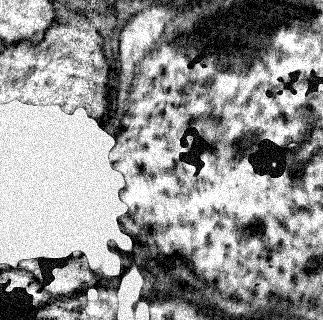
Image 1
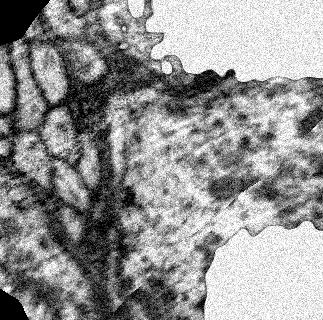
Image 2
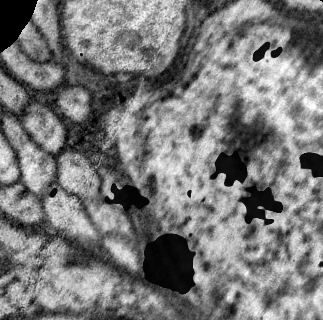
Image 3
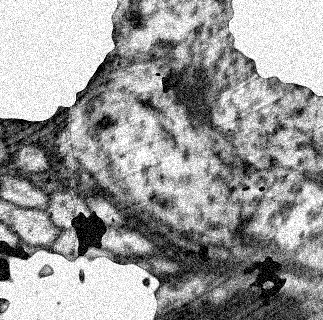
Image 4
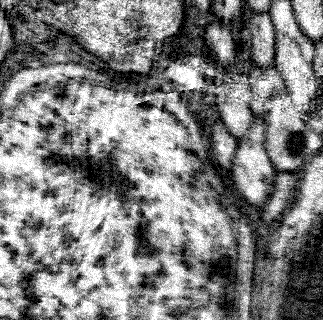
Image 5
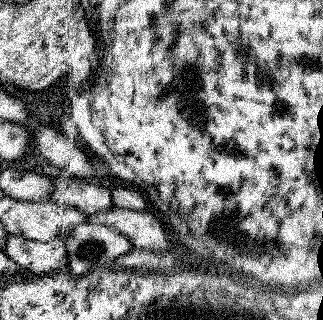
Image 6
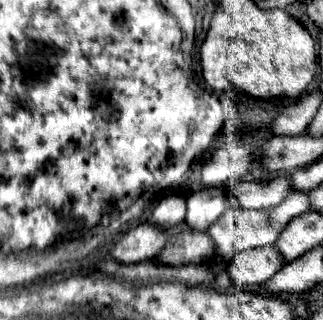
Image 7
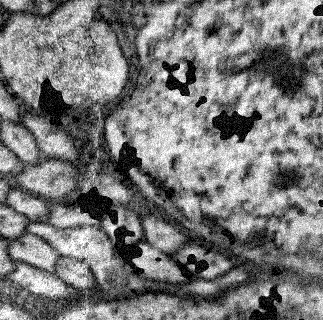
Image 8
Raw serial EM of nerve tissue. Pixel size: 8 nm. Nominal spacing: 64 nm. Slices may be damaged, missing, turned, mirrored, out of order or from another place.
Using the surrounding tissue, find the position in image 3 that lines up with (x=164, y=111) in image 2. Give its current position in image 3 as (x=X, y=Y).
(x=157, y=103)

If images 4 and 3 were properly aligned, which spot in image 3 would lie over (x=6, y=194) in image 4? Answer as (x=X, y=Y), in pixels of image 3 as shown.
(x=32, y=133)

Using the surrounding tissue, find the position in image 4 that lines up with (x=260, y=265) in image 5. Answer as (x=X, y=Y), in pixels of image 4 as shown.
(x=235, y=268)

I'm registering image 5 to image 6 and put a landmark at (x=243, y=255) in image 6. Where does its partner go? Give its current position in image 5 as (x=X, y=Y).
(x=239, y=293)

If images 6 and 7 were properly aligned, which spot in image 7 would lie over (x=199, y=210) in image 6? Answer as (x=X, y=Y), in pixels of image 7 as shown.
(x=99, y=210)

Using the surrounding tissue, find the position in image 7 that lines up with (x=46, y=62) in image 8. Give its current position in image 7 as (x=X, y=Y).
(x=268, y=54)

